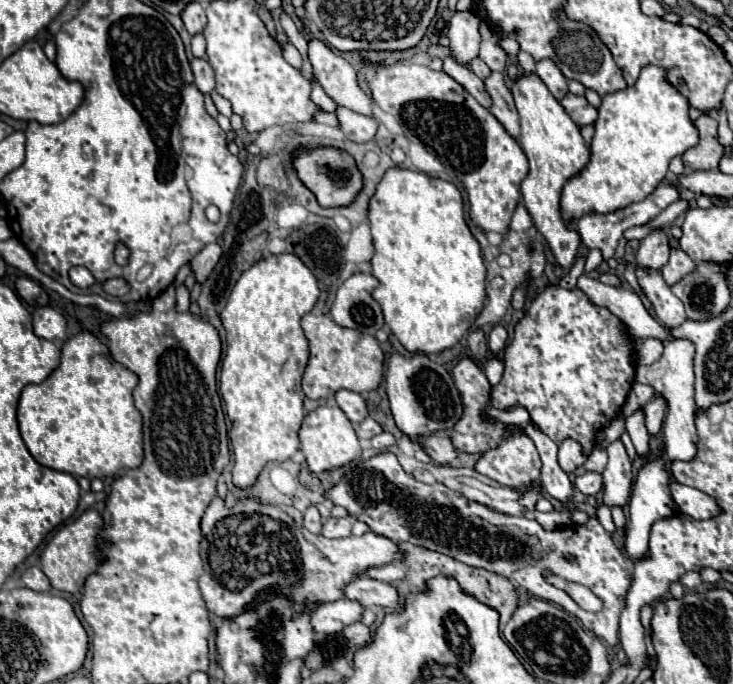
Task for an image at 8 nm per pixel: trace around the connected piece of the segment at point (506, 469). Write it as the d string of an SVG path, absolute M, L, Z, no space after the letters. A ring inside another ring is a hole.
M508 425L508 431L506 435L502 437L502 441L486 451L474 465L474 469L480 473L480 475L486 475L494 481L498 481L500 485L506 485L506 487L512 487L512 489L518 489L520 485L524 485L524 481L536 481L540 477L540 455L538 455L538 449L534 445L534 441L524 433L524 427L520 425Z

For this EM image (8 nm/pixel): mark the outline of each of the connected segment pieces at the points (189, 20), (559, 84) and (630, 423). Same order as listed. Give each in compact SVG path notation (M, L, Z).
M192 3L184 9L182 13L182 21L186 31L190 33L190 37L194 37L196 33L202 33L206 27L206 17L204 17L204 7L200 3Z
M538 61L536 63L536 75L542 79L542 83L548 87L548 91L562 101L568 93L568 81L566 77L560 73L560 69L556 69L556 65L552 65L552 61Z
M638 409L630 417L626 417L626 431L628 431L638 455L646 455L650 435L648 435L646 425L644 425L644 409Z

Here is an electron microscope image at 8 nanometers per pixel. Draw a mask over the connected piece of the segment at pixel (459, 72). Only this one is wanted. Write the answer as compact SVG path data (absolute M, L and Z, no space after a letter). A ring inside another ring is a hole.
M446 57L446 59L444 59L444 71L446 71L454 81L458 81L482 107L486 107L486 109L492 107L492 97L488 95L484 81L478 79L468 67L456 65L456 61L452 61L452 57Z

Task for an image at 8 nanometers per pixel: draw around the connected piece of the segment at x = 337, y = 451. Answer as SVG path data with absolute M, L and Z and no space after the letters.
M320 405L318 409L310 411L304 417L298 435L300 435L300 443L302 443L302 453L306 455L306 463L312 473L322 473L322 471L332 471L332 469L344 467L350 461L358 459L362 453L350 419L336 405Z

